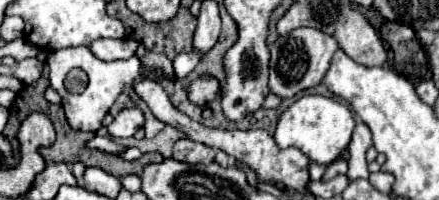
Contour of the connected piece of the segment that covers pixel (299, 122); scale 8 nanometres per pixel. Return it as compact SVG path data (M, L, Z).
M305 95L299 101L295 101L281 117L277 123L277 131L275 131L275 143L281 149L287 147L297 147L299 151L303 151L313 163L319 165L329 165L335 159L341 157L341 153L349 147L351 135L355 129L355 119L351 115L351 111L341 105L339 101L333 101L329 97L321 97L321 95Z

